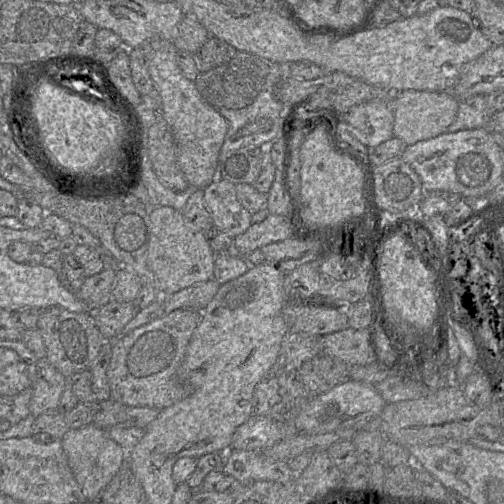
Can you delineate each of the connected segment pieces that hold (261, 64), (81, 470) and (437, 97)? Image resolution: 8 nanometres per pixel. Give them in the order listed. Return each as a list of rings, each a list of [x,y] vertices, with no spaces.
[[[238,51],[229,62],[200,73],[194,83],[201,96],[215,108],[236,110],[245,108],[255,100],[270,71],[270,61]]]
[[[94,423],[78,429],[70,428],[63,436],[61,444],[70,469],[87,501],[100,500],[102,491],[117,474],[128,452],[112,440],[106,430]]]
[[[405,90],[393,93],[393,135],[408,146],[447,133],[447,128],[456,118],[458,107],[459,100],[450,91]]]

